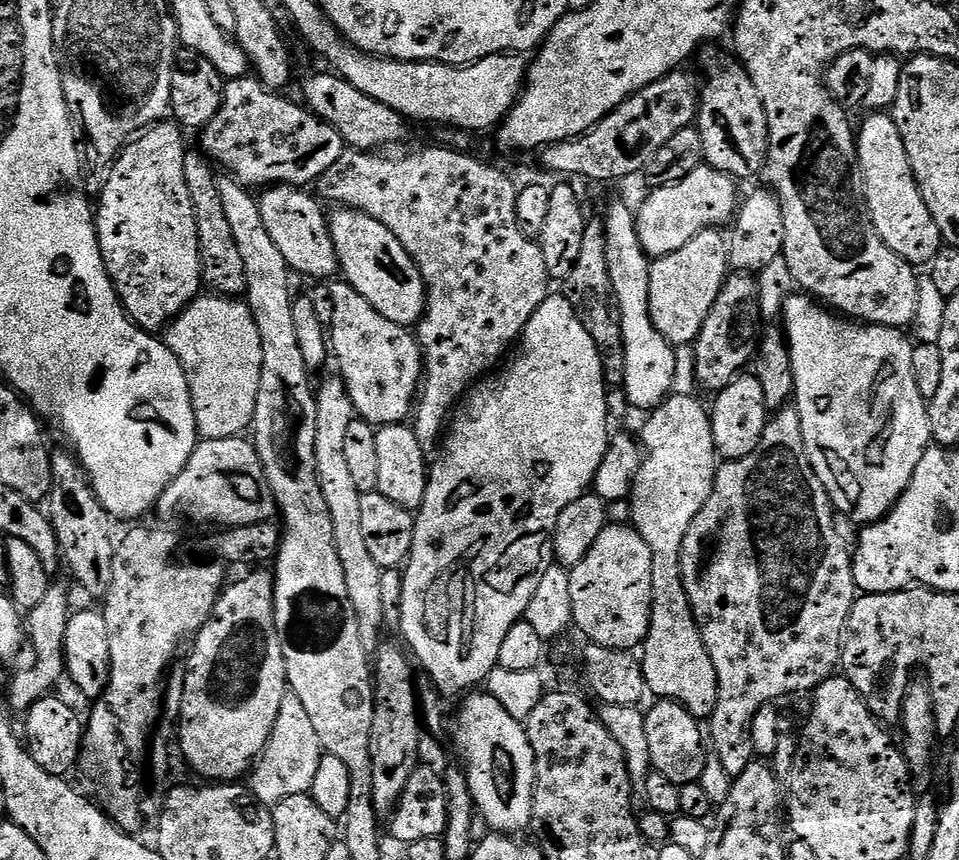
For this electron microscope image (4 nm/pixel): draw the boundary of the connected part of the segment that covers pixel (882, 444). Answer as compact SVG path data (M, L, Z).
M793 294L785 301L782 329L784 335L787 336L790 360L793 364L794 407L800 415L802 437L805 438L806 454L810 458L810 466L818 474L822 486L826 486L826 494L832 499L832 507L841 517L849 516L856 526L874 524L896 505L900 495L908 489L910 478L914 478L914 470L918 470L918 462L922 462L922 454L926 454L926 450L933 443L932 427L928 417L929 401L924 400L922 394L918 394L918 385L914 382L914 365L910 362L914 347L913 341L907 336L908 341L904 337L905 333L898 328L884 328L880 324L853 322L829 310L823 303L817 302L807 294Z

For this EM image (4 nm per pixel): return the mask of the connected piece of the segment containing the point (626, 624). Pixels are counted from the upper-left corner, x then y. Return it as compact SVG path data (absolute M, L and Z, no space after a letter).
M609 524L590 546L590 554L568 573L572 622L585 641L607 648L636 650L648 637L652 617L652 559L646 542L635 527Z

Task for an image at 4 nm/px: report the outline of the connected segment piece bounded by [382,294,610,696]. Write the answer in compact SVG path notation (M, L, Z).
M549 294L542 302L542 306L538 306L534 318L530 318L530 322L524 328L518 348L521 348L520 357L509 368L501 367L495 374L481 379L455 409L450 420L450 431L447 433L448 441L446 441L447 436L443 441L443 444L445 443L444 460L438 461L437 464L435 461L431 465L426 498L415 513L414 546L407 558L406 567L403 571L400 568L384 569L382 576L385 627L390 630L400 627L405 640L403 643L410 649L411 655L418 662L420 659L425 670L432 675L433 682L448 696L456 696L459 692L468 692L471 688L478 687L479 684L483 685L491 672L498 667L502 654L502 642L506 642L506 634L510 634L510 626L524 619L524 611L530 606L530 598L534 598L534 593L538 591L538 586L542 583L542 574L546 574L546 570L554 566L552 539L556 533L558 518L562 518L562 510L566 510L570 502L585 495L593 487L598 468L602 466L602 458L608 449L610 419L607 412L607 394L609 389L604 379L604 367L598 350L594 346L594 338L590 338L574 306L563 294Z

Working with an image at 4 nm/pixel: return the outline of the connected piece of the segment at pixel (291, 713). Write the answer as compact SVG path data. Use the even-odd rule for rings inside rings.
M285 695L282 706L278 709L278 722L274 722L274 730L250 772L253 796L264 804L274 806L282 802L282 798L290 798L290 794L311 793L321 757L318 734L314 734L314 726L305 707L302 702L298 702L296 696Z

